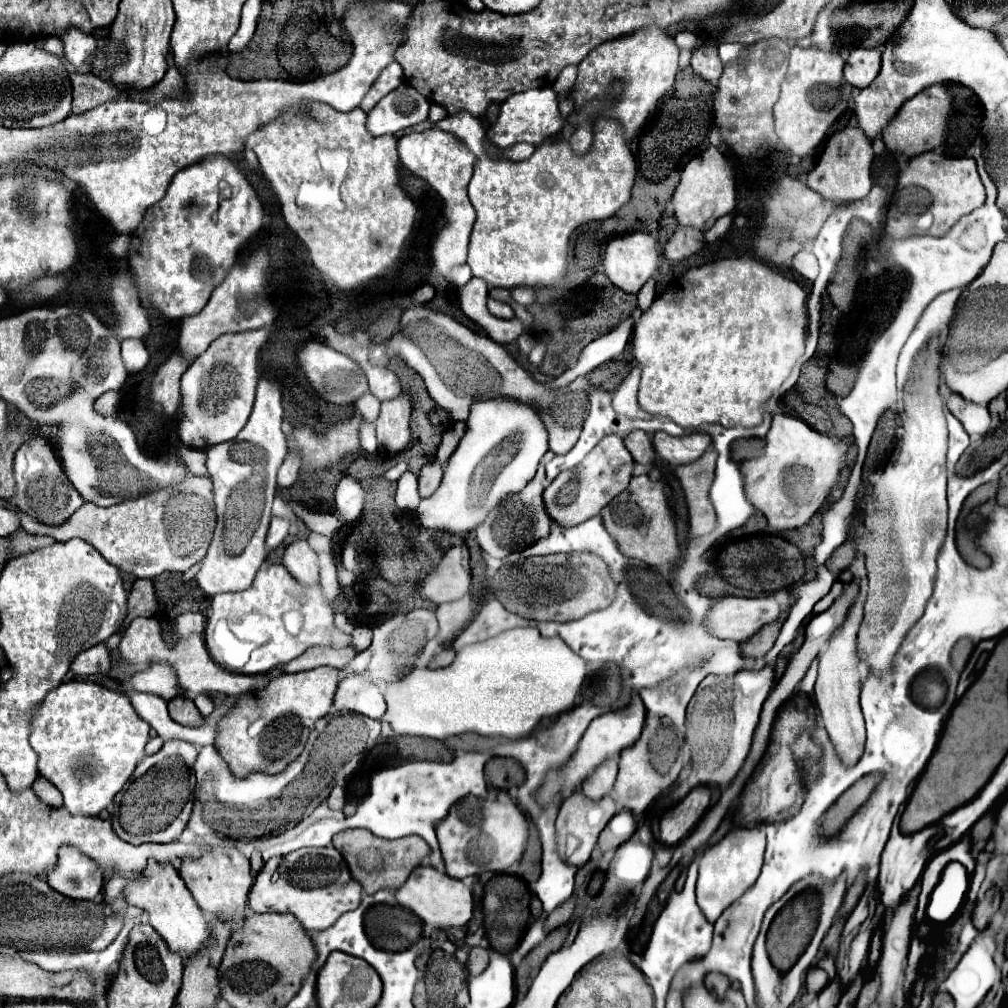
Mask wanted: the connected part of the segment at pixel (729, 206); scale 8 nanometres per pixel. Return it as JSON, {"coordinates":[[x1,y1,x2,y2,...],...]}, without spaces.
{"coordinates":[[708,147,704,153,690,159,682,171,682,179,672,197,672,205,680,225,694,225,702,231,708,231,716,219,736,207,736,179,730,159,716,147]]}

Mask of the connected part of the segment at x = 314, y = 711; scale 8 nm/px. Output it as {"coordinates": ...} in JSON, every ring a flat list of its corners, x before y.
{"coordinates":[[316,667,310,671,278,675,266,689,244,693,238,701,238,709,222,721,216,741,220,757,240,779,256,771,268,775,282,773,302,753,314,723,328,715,336,689,336,669]]}

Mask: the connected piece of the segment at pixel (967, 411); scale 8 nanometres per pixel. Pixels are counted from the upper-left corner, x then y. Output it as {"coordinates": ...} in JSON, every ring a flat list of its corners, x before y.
{"coordinates":[[952,393,948,397,948,409,964,425,966,433,974,439,982,437,990,429,992,417,986,405,964,401,964,397,960,397,958,393]]}

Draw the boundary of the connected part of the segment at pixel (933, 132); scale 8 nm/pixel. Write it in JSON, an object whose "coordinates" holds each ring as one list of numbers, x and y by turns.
{"coordinates":[[944,85,928,87,918,97,912,97,912,101,906,101,906,105,902,105,898,117,894,117,894,121,890,121,890,125,882,131,882,139,886,147,896,155,916,157,920,153,932,151,944,141,944,131,950,113,952,113,952,97,948,89]]}

